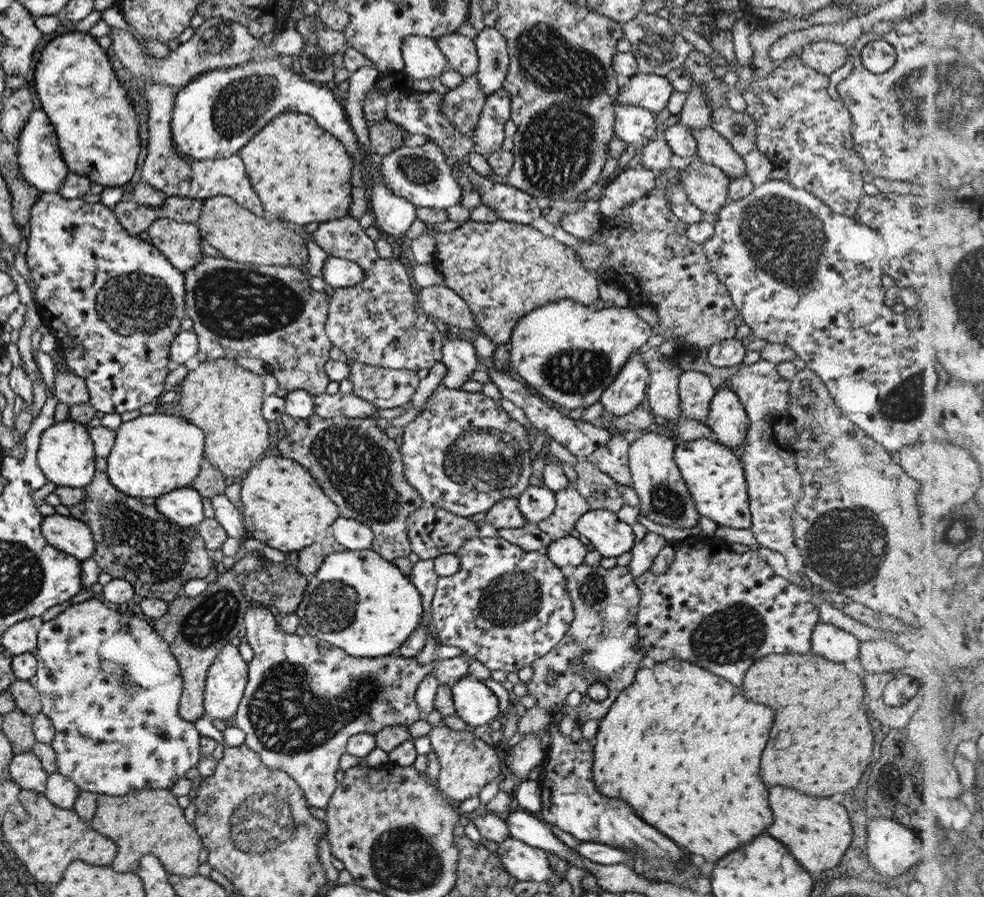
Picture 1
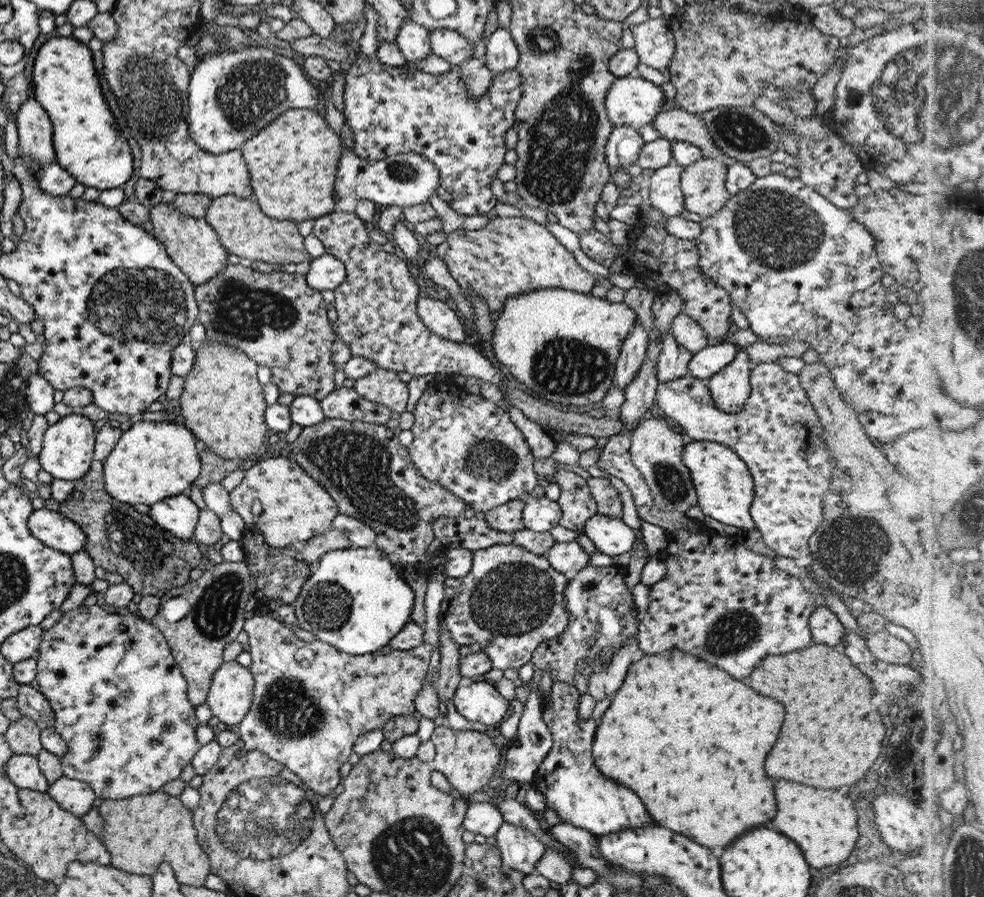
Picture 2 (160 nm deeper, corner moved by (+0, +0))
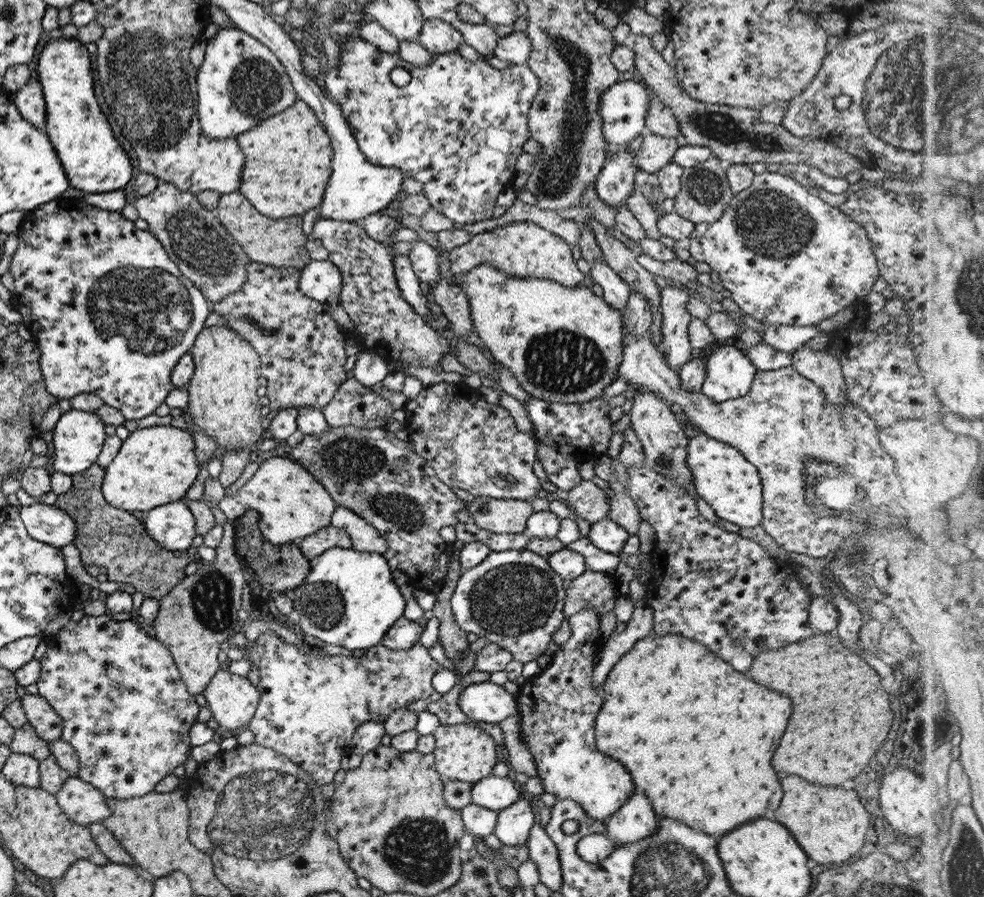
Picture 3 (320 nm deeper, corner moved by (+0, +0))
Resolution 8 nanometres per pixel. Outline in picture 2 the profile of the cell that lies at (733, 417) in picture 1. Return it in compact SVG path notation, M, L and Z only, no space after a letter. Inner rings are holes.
M738 350L733 360L705 380L717 410L723 414L735 414L745 406L745 399L750 393L751 369L748 354L744 350Z

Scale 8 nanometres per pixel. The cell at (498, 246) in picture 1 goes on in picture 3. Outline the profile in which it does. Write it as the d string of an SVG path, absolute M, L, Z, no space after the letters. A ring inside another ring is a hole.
M515 222L474 234L465 244L449 252L449 270L453 275L467 272L474 266L489 263L506 277L542 278L570 287L579 285L584 274L575 267L575 250L551 230L532 222Z

